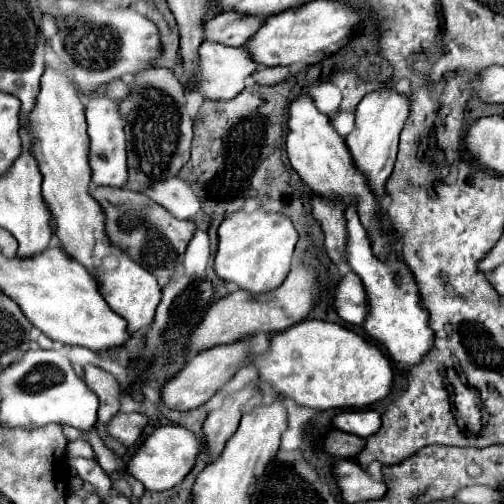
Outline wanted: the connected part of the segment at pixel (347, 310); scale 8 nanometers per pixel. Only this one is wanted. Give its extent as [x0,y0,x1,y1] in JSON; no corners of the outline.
[335,270,369,324]

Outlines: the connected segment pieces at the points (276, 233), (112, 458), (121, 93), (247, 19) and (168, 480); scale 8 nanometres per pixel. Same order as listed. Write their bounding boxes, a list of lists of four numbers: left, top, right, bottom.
[[215,208,297,294],[87,428,121,474],[107,80,131,102],[205,12,265,46],[127,424,203,492]]

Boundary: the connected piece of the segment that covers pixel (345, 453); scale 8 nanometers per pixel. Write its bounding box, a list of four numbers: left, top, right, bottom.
[323,430,365,458]

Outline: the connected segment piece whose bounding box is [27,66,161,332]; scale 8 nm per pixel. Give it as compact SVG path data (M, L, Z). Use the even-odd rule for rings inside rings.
M49 66L45 68L41 76L41 90L35 98L33 110L27 114L27 120L27 128L33 138L31 154L43 174L43 200L57 220L55 234L61 240L61 248L97 278L105 302L113 312L127 320L129 332L147 328L161 302L161 288L149 270L143 270L137 262L119 252L119 248L113 248L105 236L105 216L99 204L89 196L91 170L87 168L87 126L83 102L77 86L65 72Z

